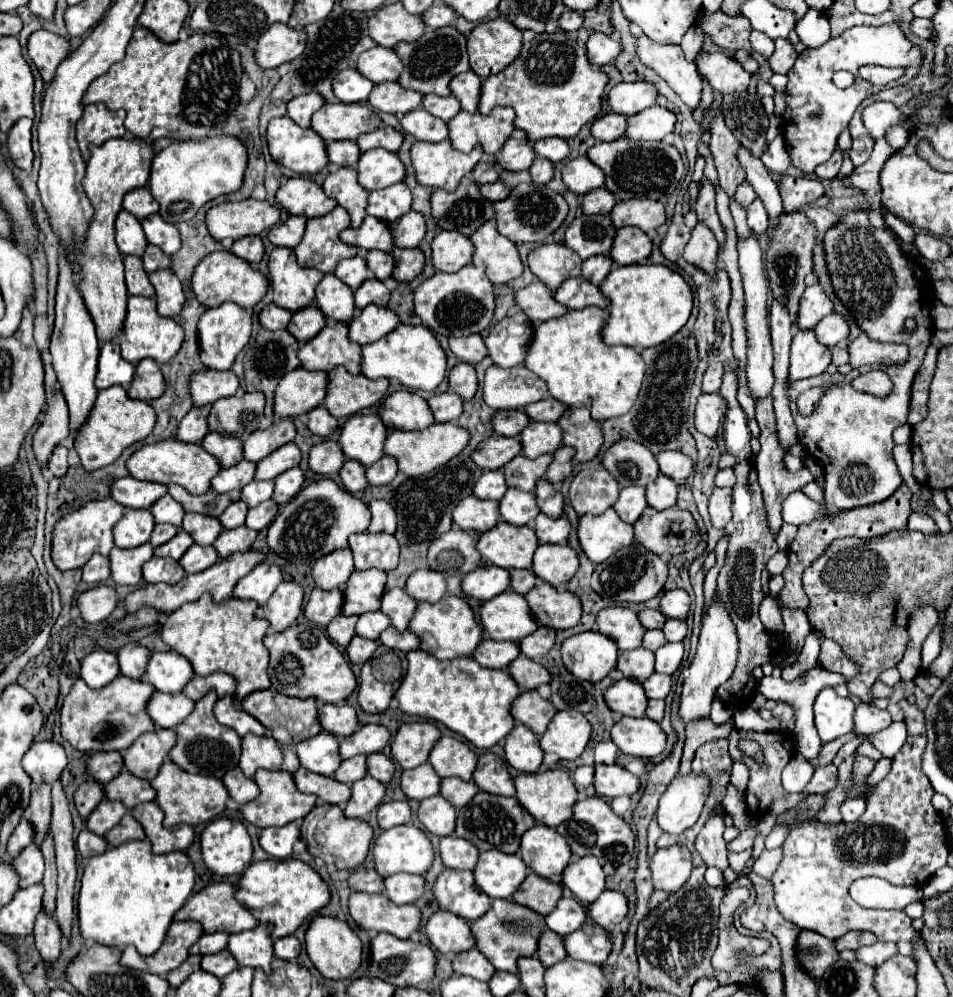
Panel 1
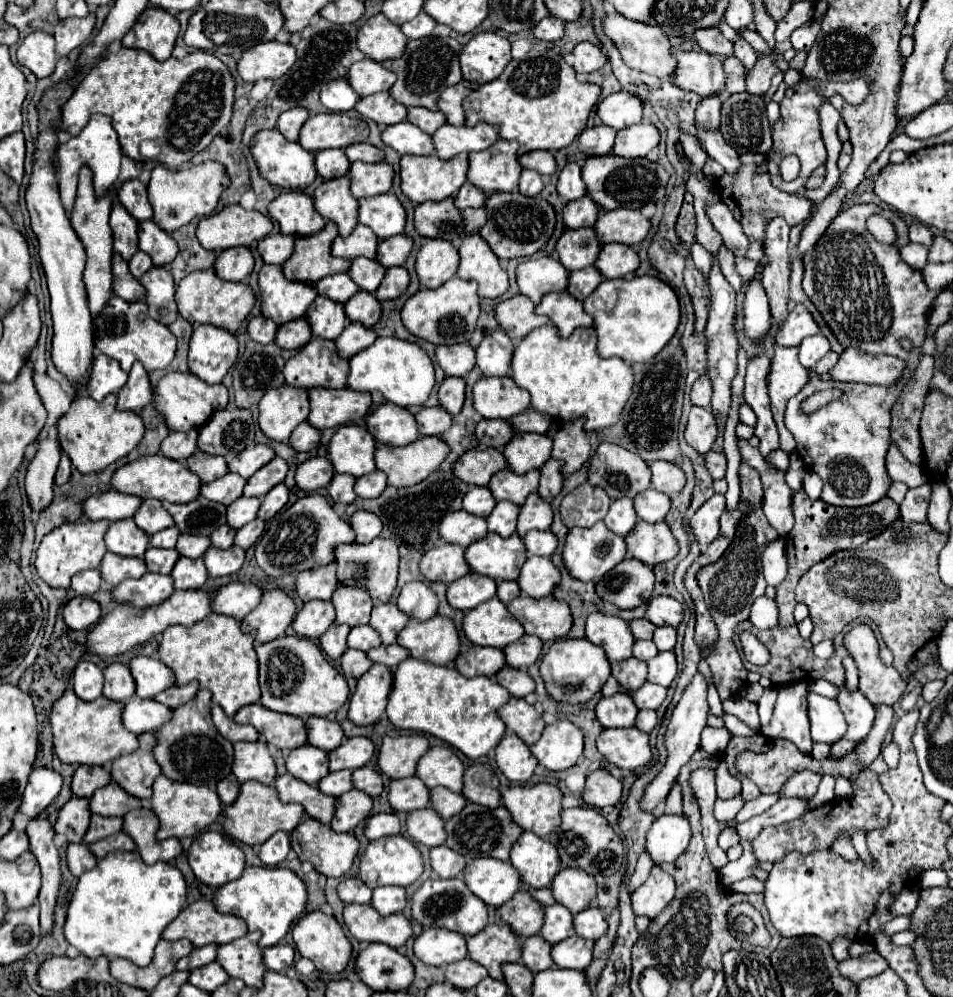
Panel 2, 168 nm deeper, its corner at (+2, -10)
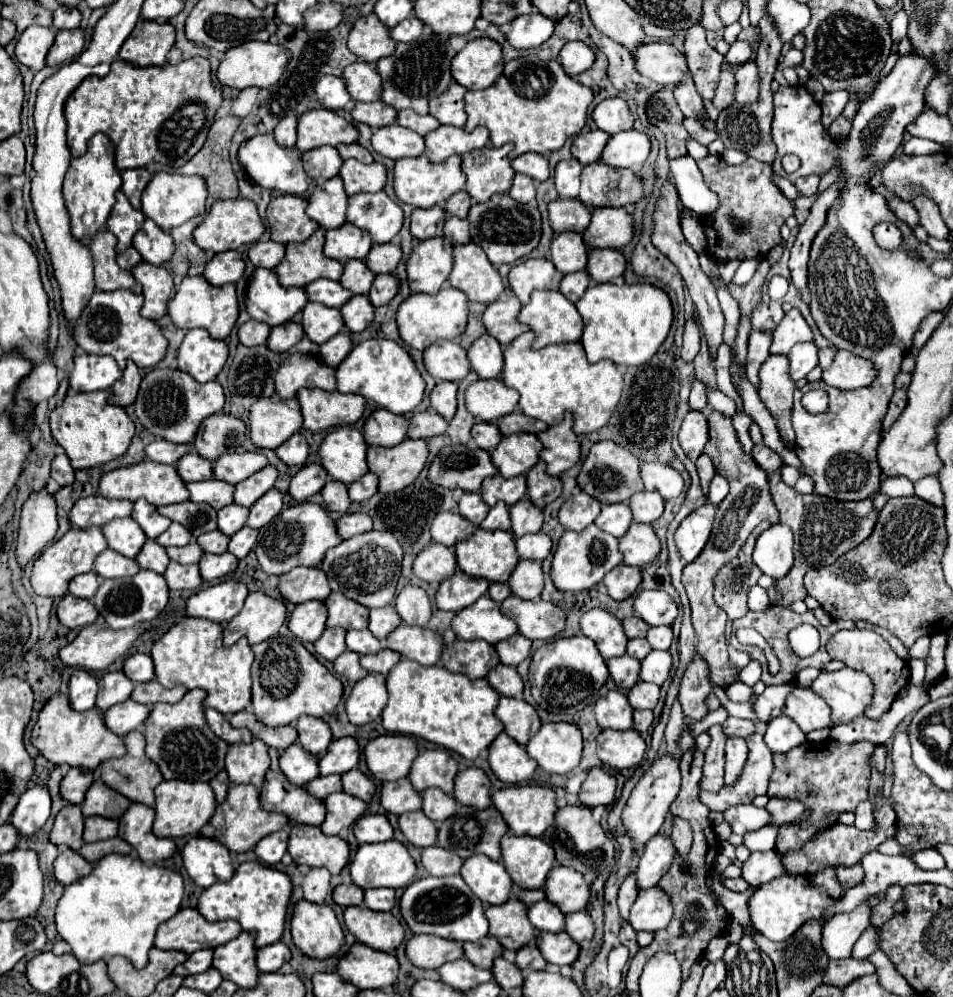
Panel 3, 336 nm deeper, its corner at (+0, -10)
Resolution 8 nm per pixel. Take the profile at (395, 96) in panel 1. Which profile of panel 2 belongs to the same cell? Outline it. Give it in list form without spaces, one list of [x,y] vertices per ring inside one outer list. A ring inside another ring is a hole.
[[[374,93],[370,97],[362,97],[356,105],[356,111],[366,119],[376,121],[382,127],[396,125],[404,121],[408,115],[408,109],[402,107],[402,103],[396,103],[394,99],[390,99],[388,93]]]

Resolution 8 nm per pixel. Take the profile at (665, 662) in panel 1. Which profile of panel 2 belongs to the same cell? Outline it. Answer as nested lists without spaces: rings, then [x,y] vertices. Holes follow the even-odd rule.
[[[660,651],[648,661],[648,681],[668,687],[676,677],[676,655],[674,651]]]

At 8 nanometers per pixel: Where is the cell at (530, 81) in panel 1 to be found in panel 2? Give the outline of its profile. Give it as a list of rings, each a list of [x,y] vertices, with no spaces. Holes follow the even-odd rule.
[[[536,51],[524,59],[512,59],[498,79],[480,85],[464,99],[466,125],[480,121],[498,125],[502,139],[520,143],[518,155],[536,149],[558,151],[586,129],[588,115],[600,93],[598,85],[576,81],[574,67],[558,51]]]

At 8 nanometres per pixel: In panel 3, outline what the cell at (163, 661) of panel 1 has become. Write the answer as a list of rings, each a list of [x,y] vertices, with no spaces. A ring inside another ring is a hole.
[[[132,653],[124,661],[124,673],[138,683],[148,683],[154,681],[154,663],[150,655],[144,653]]]

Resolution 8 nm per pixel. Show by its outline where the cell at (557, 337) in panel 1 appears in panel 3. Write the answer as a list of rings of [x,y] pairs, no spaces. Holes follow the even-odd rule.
[[[526,331],[504,347],[502,381],[506,387],[516,389],[520,393],[520,401],[518,401],[520,411],[548,425],[560,423],[564,411],[570,411],[578,435],[586,435],[604,427],[618,405],[624,385],[618,367],[610,361],[588,363],[584,355],[584,347],[580,343],[548,345],[534,351],[530,349],[532,341],[534,341],[532,331]]]

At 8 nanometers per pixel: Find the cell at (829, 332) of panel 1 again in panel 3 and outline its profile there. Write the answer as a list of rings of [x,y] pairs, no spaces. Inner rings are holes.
[[[812,341],[798,343],[790,351],[788,361],[790,361],[790,377],[792,377],[792,381],[800,381],[818,365],[818,347]]]

